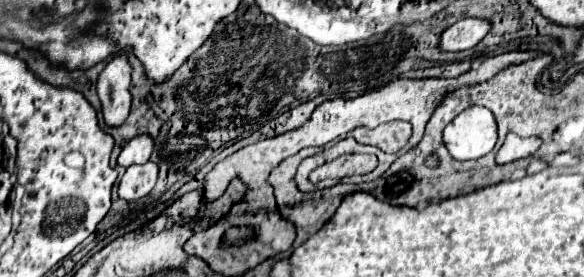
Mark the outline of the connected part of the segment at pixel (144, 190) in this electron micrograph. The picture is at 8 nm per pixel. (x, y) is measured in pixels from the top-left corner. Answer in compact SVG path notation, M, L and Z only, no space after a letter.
M146 162L142 166L130 166L120 180L118 196L122 200L140 200L150 194L158 178L158 166L154 162Z

